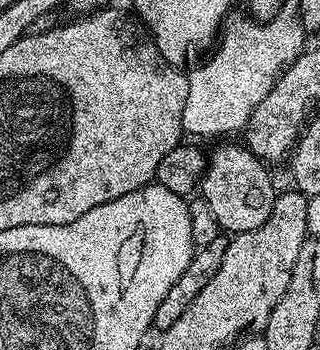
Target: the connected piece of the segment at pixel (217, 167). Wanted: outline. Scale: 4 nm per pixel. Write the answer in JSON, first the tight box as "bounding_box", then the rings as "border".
{"bounding_box":[200,145,276,235],"border":[[[245,145],[218,146],[209,151],[206,172],[200,183],[200,197],[212,208],[219,227],[230,230],[231,235],[243,234],[252,228],[260,228],[274,207],[276,189],[270,179],[267,163],[256,157]]]}

